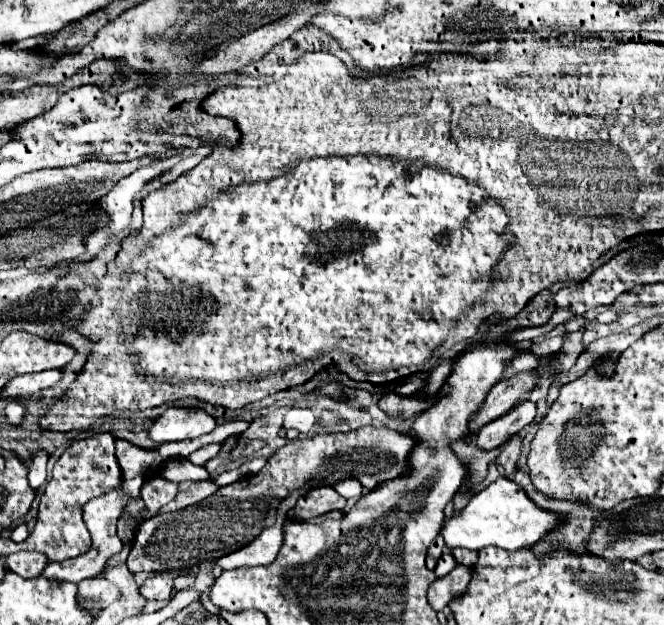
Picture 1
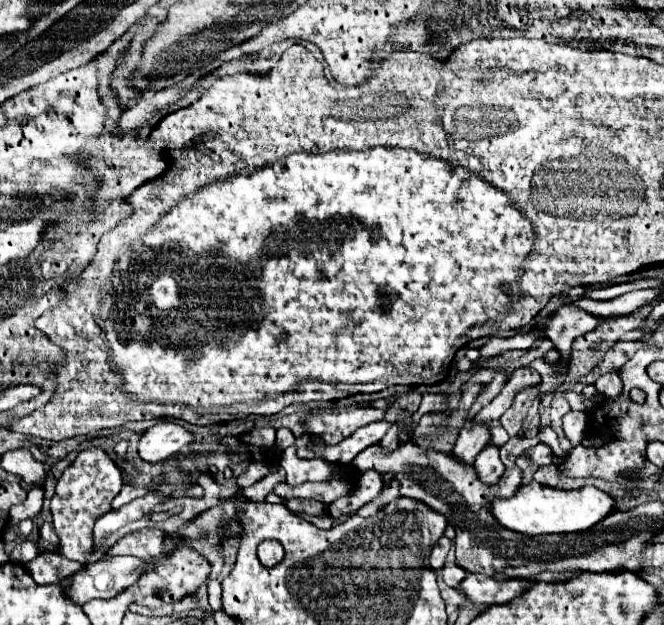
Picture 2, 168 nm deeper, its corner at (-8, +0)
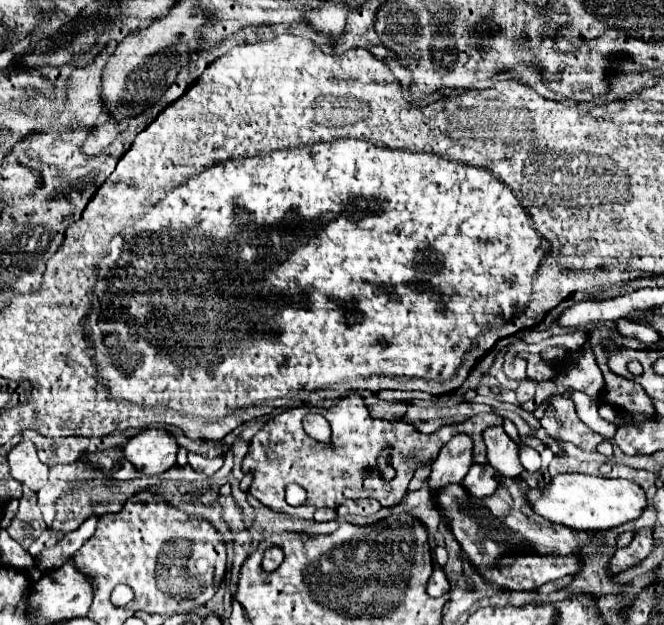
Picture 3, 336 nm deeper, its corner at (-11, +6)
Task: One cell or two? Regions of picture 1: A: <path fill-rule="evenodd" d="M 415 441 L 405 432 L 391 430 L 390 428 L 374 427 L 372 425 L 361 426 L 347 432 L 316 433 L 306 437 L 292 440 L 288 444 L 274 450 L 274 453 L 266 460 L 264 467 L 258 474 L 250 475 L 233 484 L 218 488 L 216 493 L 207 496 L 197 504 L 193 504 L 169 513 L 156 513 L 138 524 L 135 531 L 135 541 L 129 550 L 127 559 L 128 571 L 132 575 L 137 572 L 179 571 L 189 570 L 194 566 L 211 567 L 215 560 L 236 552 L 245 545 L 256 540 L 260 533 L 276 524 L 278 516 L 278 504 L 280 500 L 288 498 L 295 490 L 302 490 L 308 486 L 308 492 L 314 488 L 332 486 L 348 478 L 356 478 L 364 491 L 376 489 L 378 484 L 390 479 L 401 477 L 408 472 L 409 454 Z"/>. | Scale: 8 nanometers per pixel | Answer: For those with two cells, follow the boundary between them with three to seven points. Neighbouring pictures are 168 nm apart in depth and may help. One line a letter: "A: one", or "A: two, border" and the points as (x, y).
A: one

